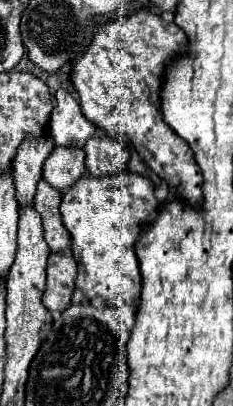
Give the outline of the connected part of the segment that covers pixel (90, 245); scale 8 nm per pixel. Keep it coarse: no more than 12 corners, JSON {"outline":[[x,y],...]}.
{"outline":[[83,175],[59,211],[77,287],[141,293],[135,241],[159,209],[151,179]]}

